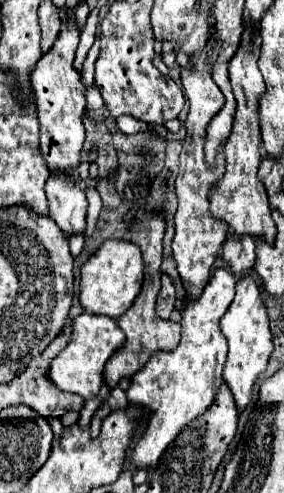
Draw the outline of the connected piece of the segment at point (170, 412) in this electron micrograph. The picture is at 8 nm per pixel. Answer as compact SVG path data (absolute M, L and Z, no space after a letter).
M216 270L210 276L202 296L196 302L190 302L182 312L182 340L178 348L172 352L154 354L148 364L132 376L130 388L126 390L128 402L152 410L148 416L148 430L140 436L132 450L130 460L134 468L148 470L156 466L164 450L178 438L178 434L212 406L220 386L224 384L222 370L228 350L218 322L232 304L236 283L237 279L228 270Z

